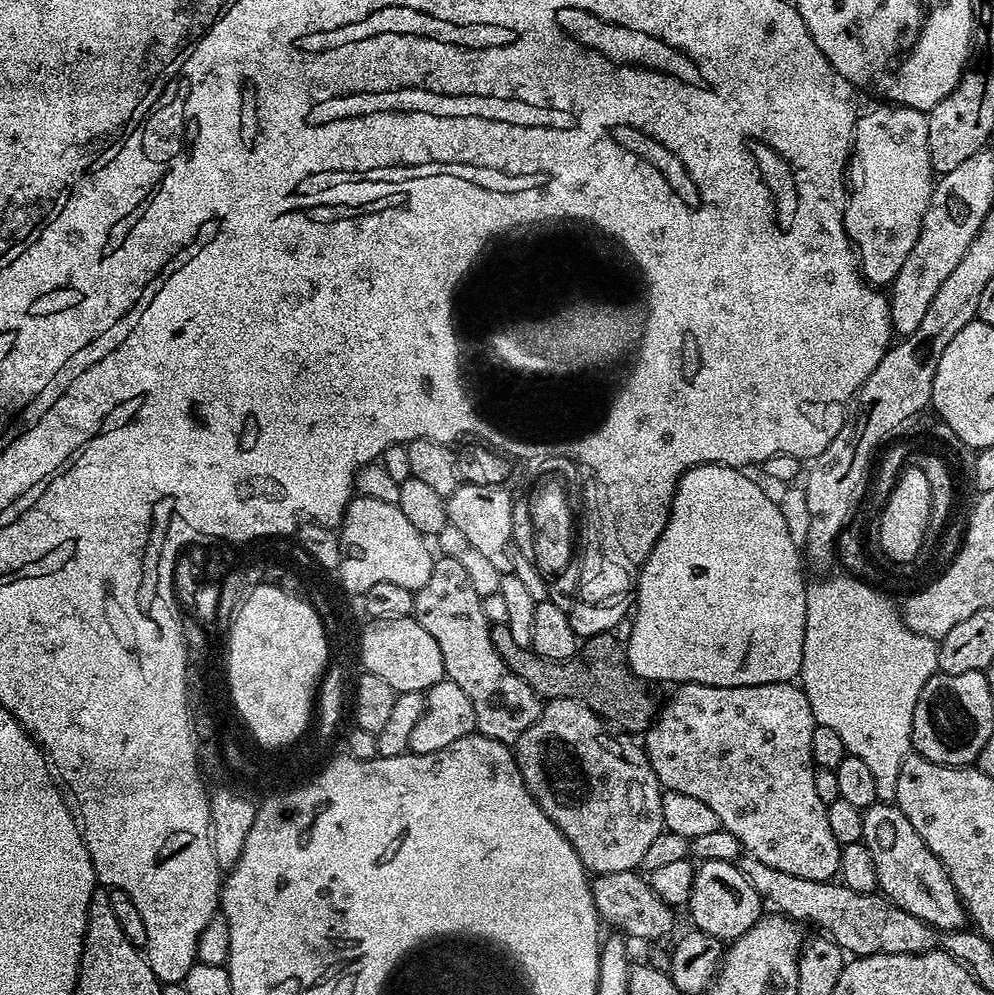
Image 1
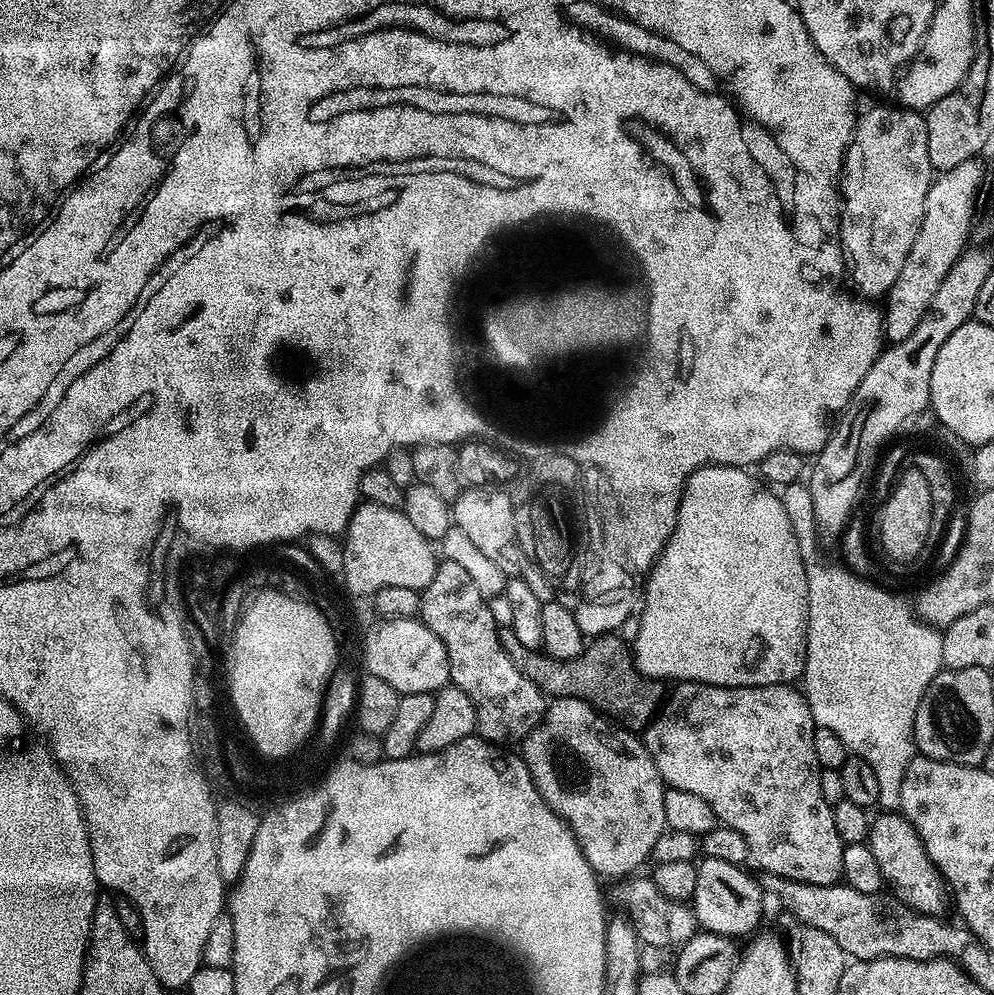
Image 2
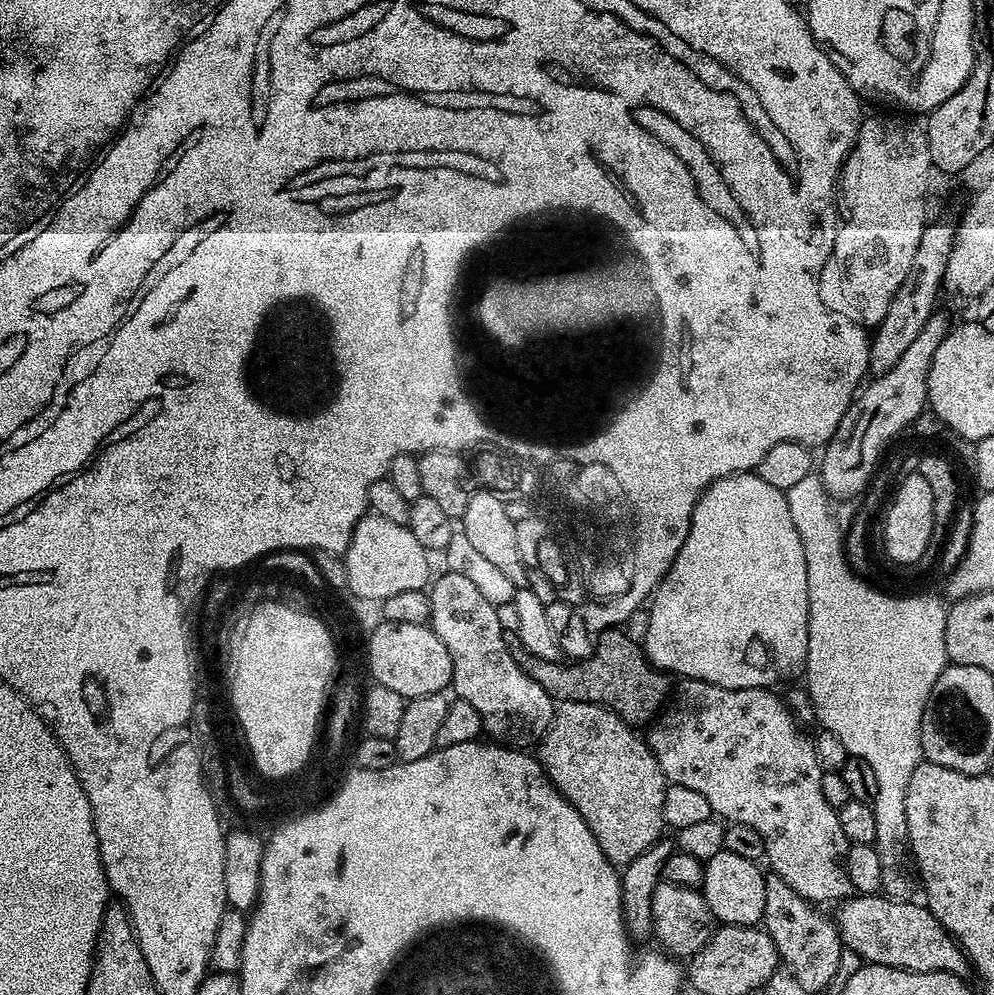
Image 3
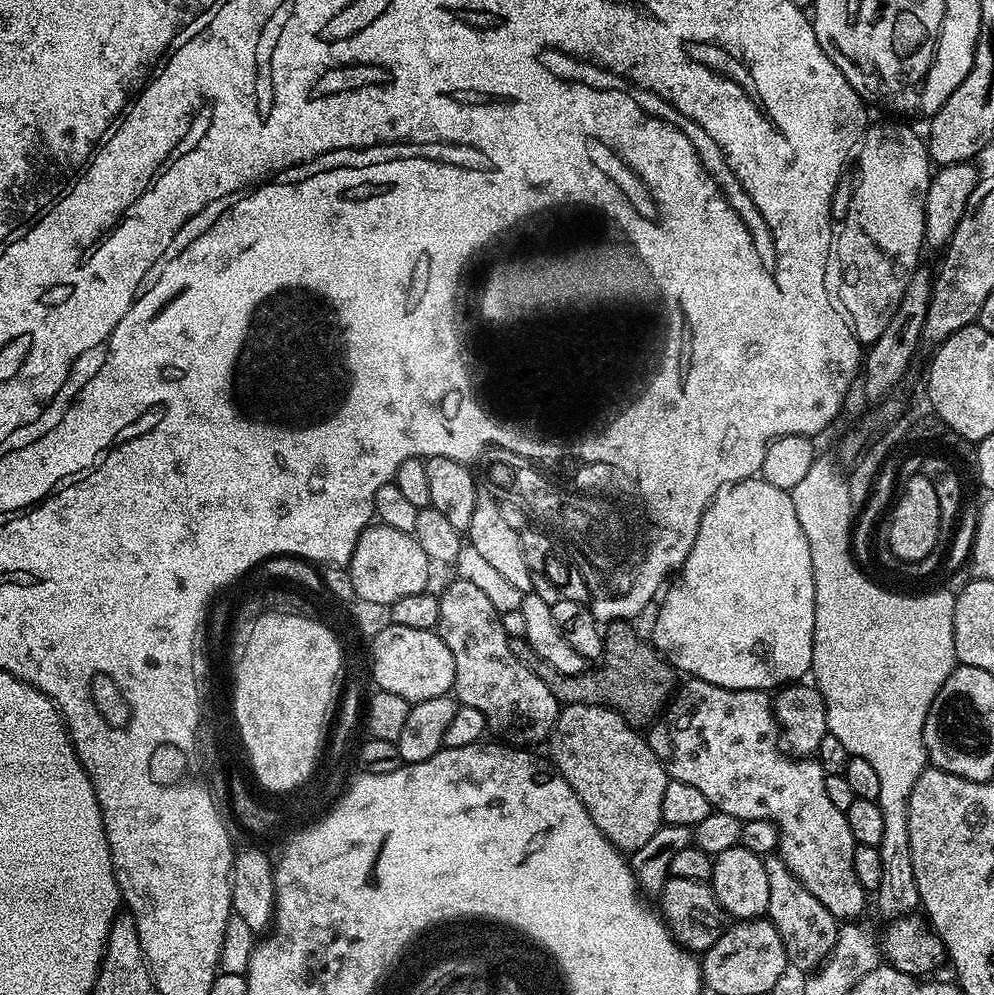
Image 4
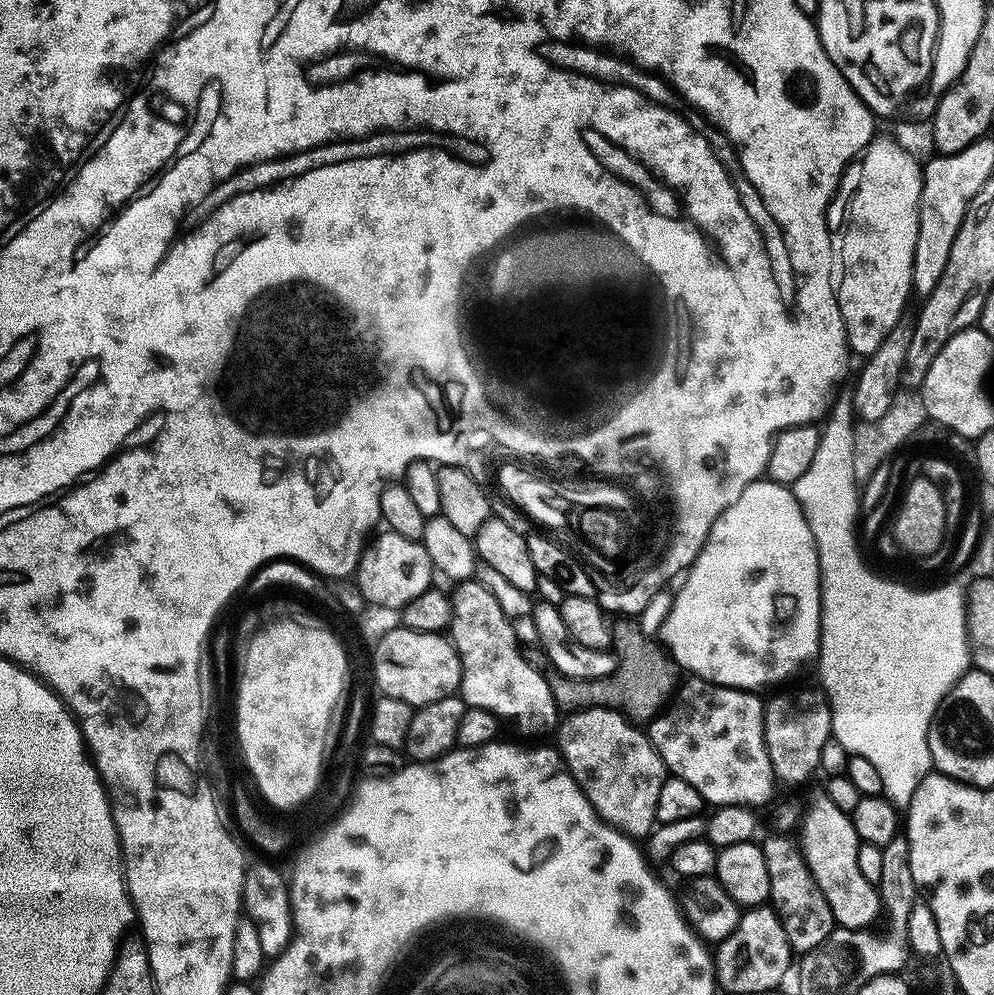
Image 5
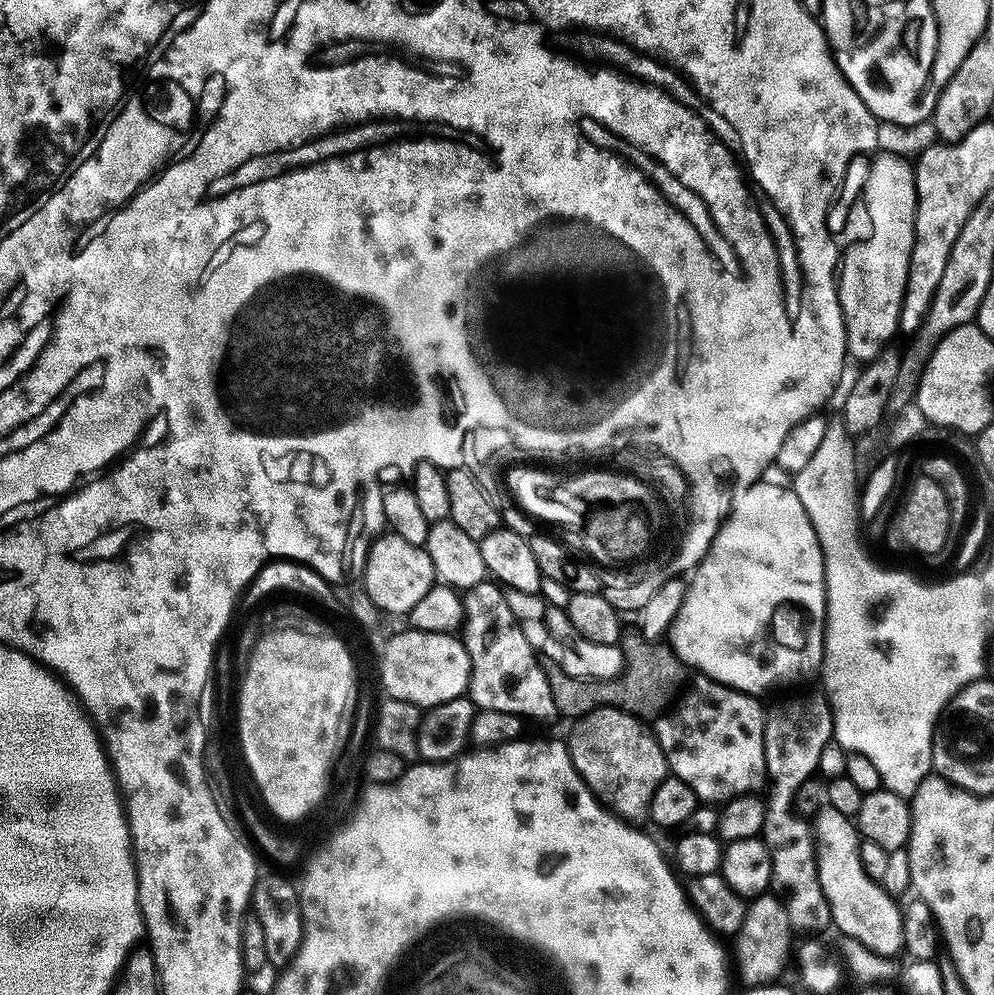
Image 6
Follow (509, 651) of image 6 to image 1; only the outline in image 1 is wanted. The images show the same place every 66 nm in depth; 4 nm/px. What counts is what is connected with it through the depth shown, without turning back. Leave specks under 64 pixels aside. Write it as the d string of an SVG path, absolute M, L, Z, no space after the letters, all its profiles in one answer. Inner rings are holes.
M443 554L432 562L426 586L415 589L412 616L438 642L444 674L470 698L476 715L476 732L511 745L540 717L541 697L518 674L504 665L494 650L492 625L482 610L482 598L466 575L462 562Z

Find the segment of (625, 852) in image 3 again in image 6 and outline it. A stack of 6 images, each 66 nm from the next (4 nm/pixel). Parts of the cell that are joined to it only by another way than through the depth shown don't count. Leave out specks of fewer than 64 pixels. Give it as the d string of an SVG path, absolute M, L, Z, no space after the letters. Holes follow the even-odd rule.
M595 708L585 716L579 717L576 724L566 735L568 753L578 770L578 774L586 782L586 786L596 795L596 799L611 810L615 816L625 822L640 822L648 816L648 808L652 805L654 792L658 786L670 774L668 763L660 749L655 735L646 729L645 721L632 716L629 712L623 712L620 708Z

